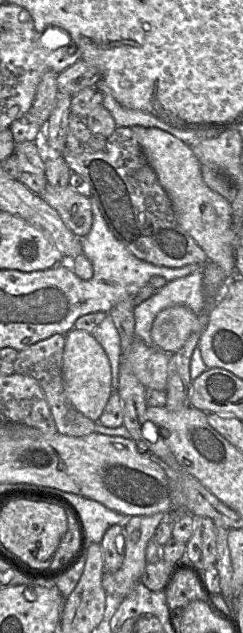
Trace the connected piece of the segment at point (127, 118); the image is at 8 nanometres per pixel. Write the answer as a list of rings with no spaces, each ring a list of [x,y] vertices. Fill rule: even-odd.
[[[102,78],[95,85],[103,94],[102,105],[111,113],[117,127],[155,127],[172,135],[173,129],[182,131],[178,128],[172,127],[168,123],[162,121],[150,113],[133,110],[122,106],[112,96],[110,89],[107,87]]]

